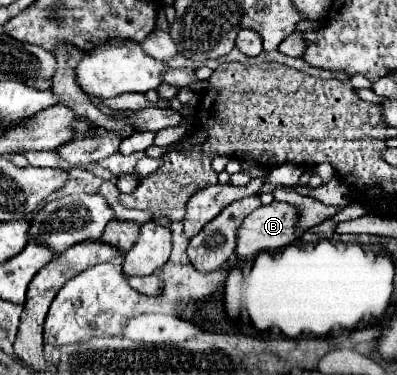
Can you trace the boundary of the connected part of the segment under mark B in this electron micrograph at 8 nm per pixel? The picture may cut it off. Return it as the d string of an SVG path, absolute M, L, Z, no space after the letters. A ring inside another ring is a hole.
M272 201L256 209L238 229L238 259L250 259L260 251L276 251L290 245L296 239L298 219L298 207L282 201Z

